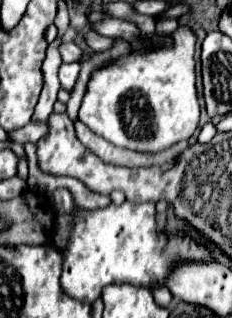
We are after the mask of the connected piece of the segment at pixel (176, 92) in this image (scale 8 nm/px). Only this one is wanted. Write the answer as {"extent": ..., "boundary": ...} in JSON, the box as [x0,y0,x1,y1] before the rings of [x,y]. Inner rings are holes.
{"extent":[79,25,199,153],"boundary":[[[183,25],[171,33],[169,47],[149,47],[145,51],[131,51],[125,59],[105,63],[101,71],[93,71],[93,79],[87,83],[85,97],[81,101],[79,119],[117,147],[157,153],[169,145],[189,139],[199,123],[199,101],[195,89],[195,45],[197,37],[191,27]]]}

